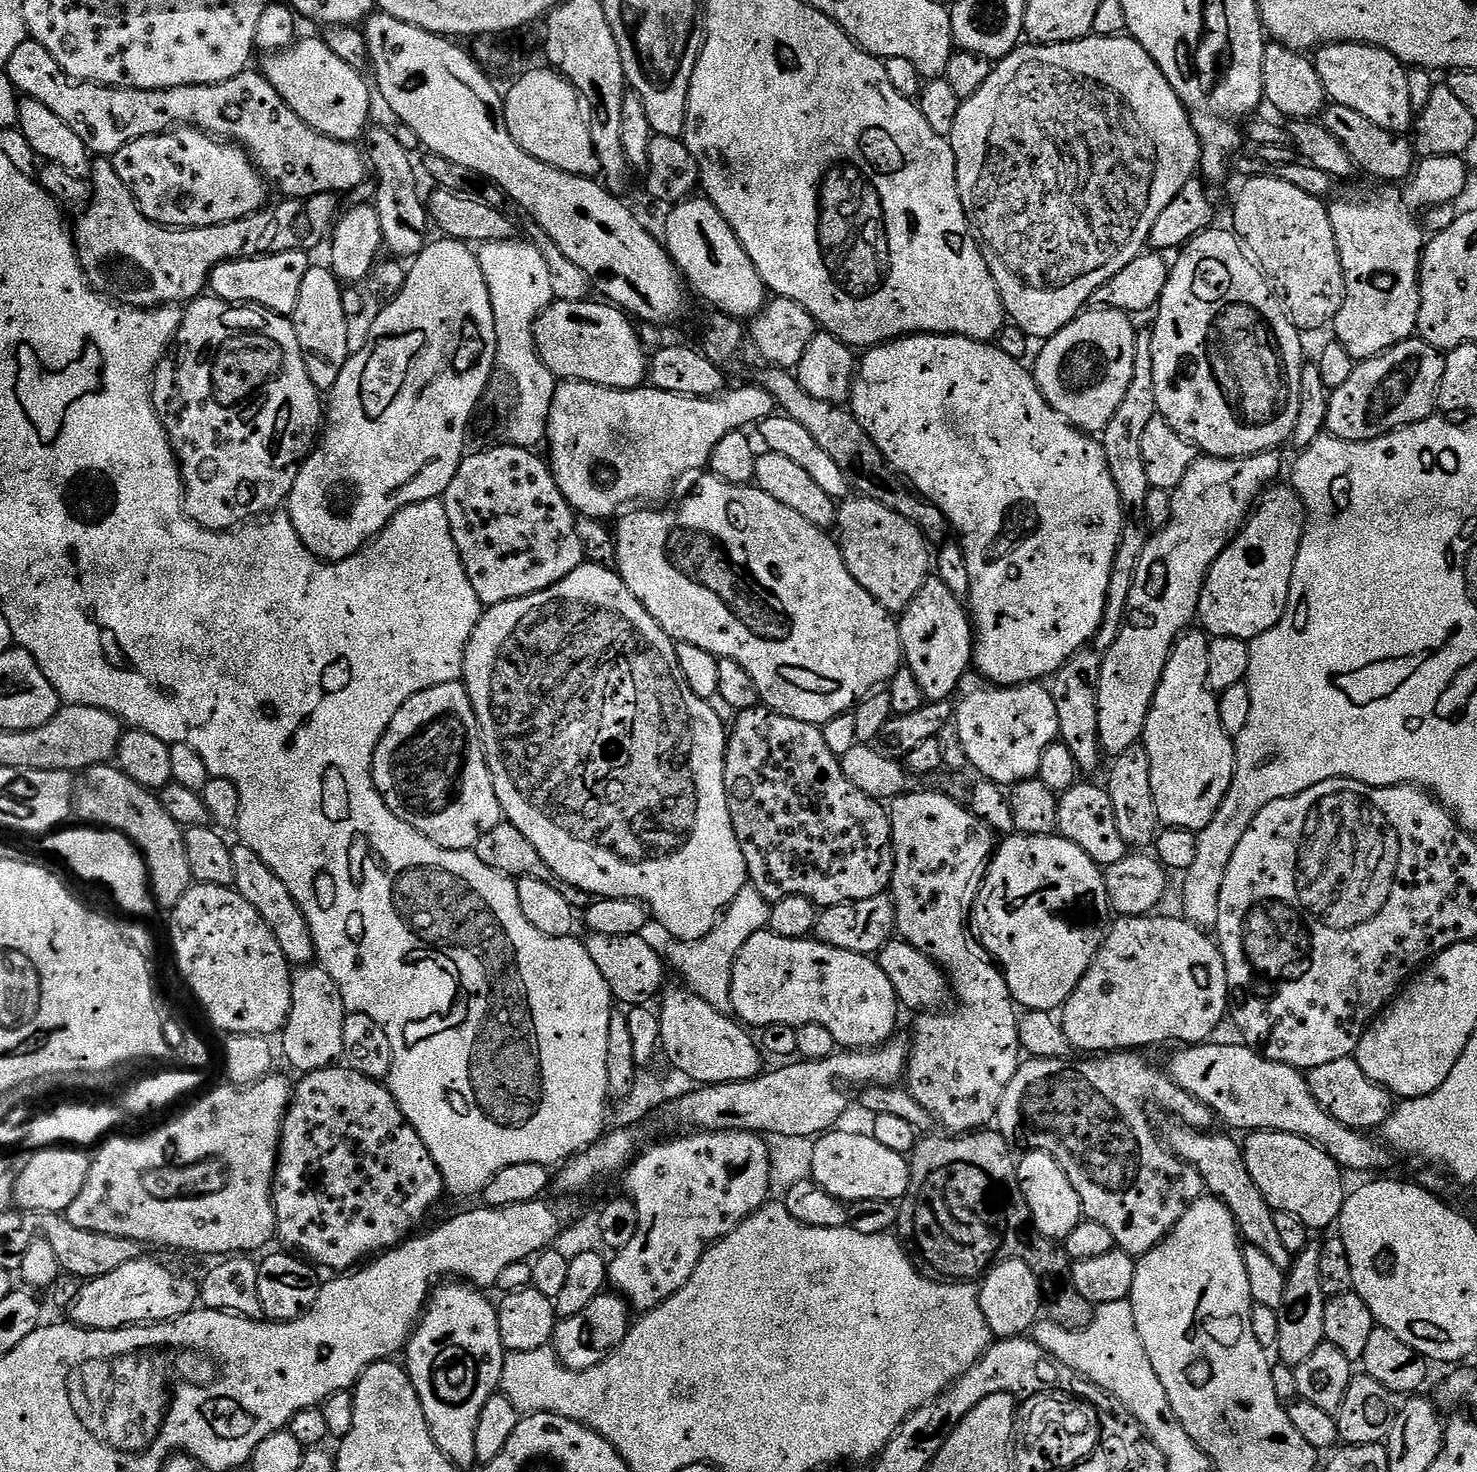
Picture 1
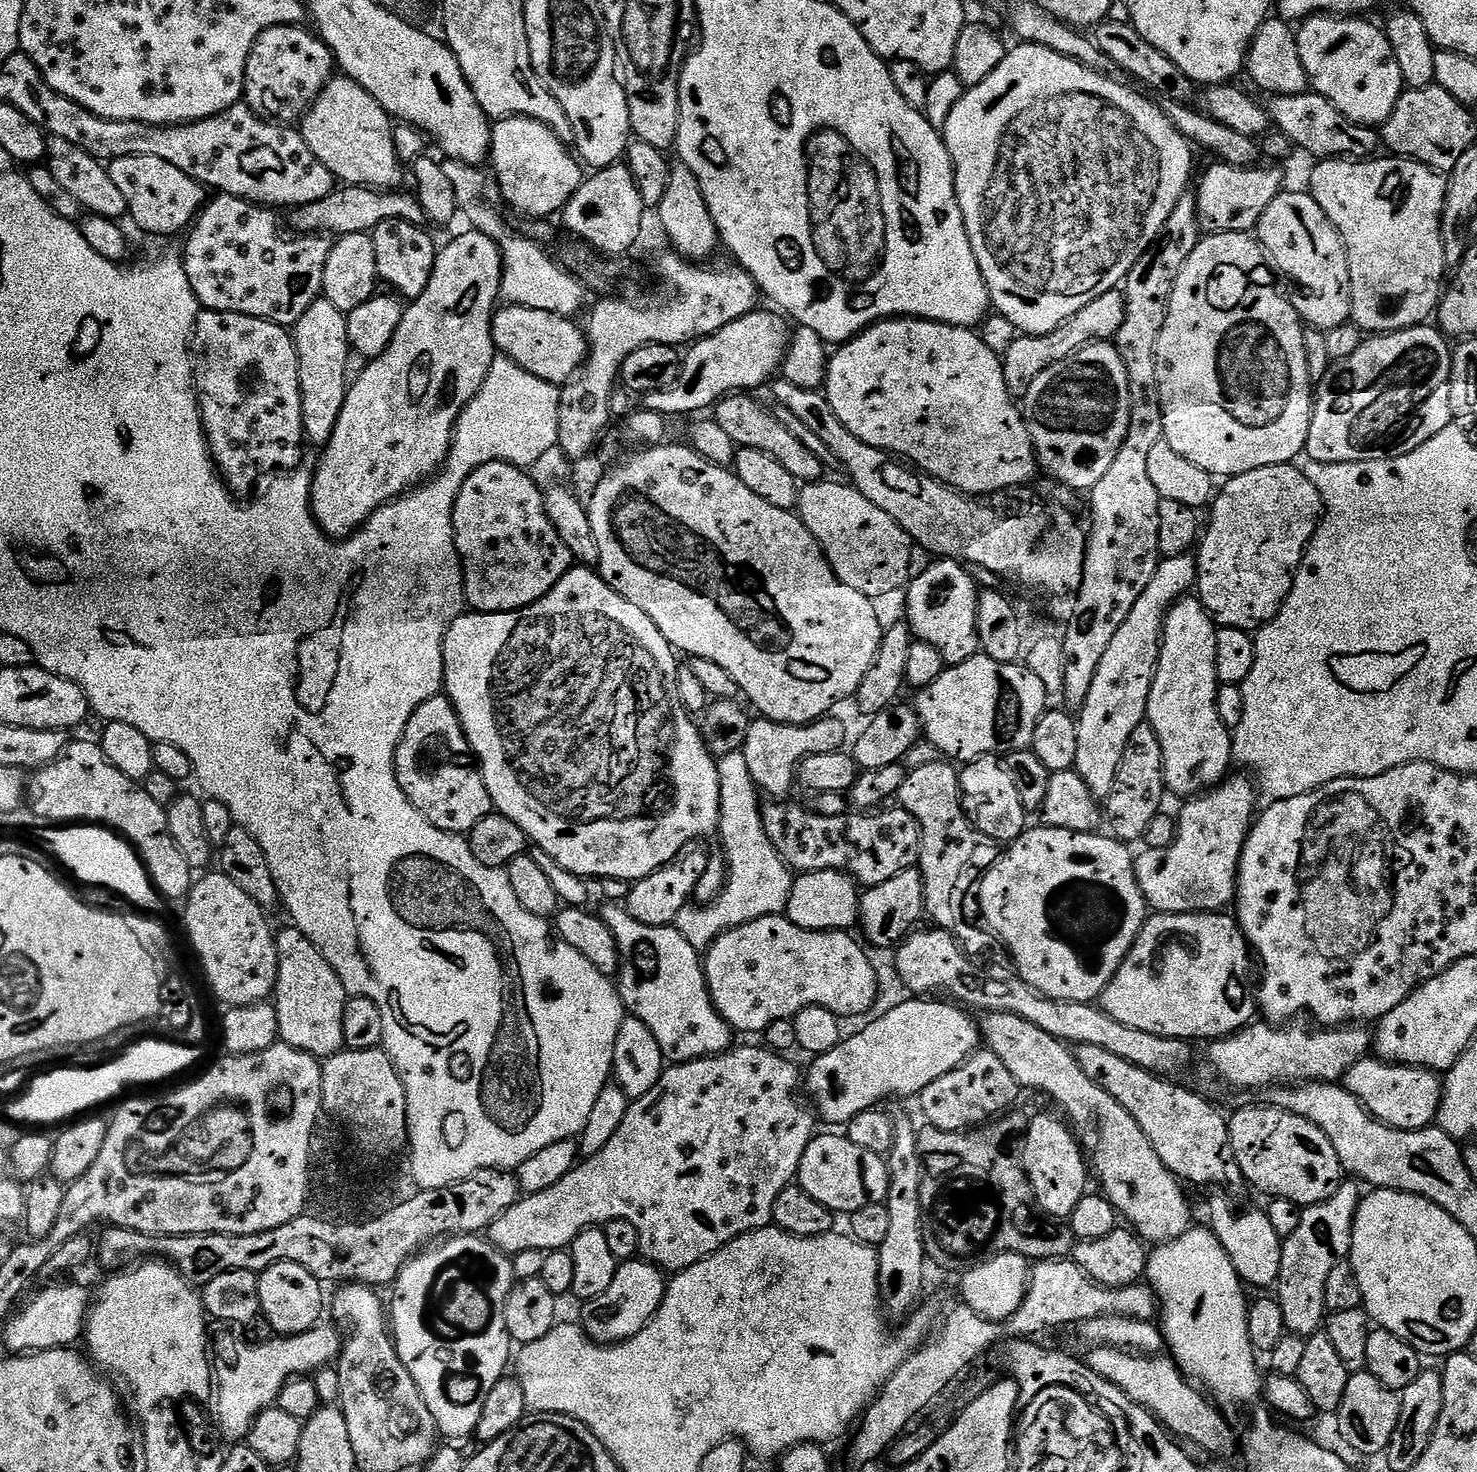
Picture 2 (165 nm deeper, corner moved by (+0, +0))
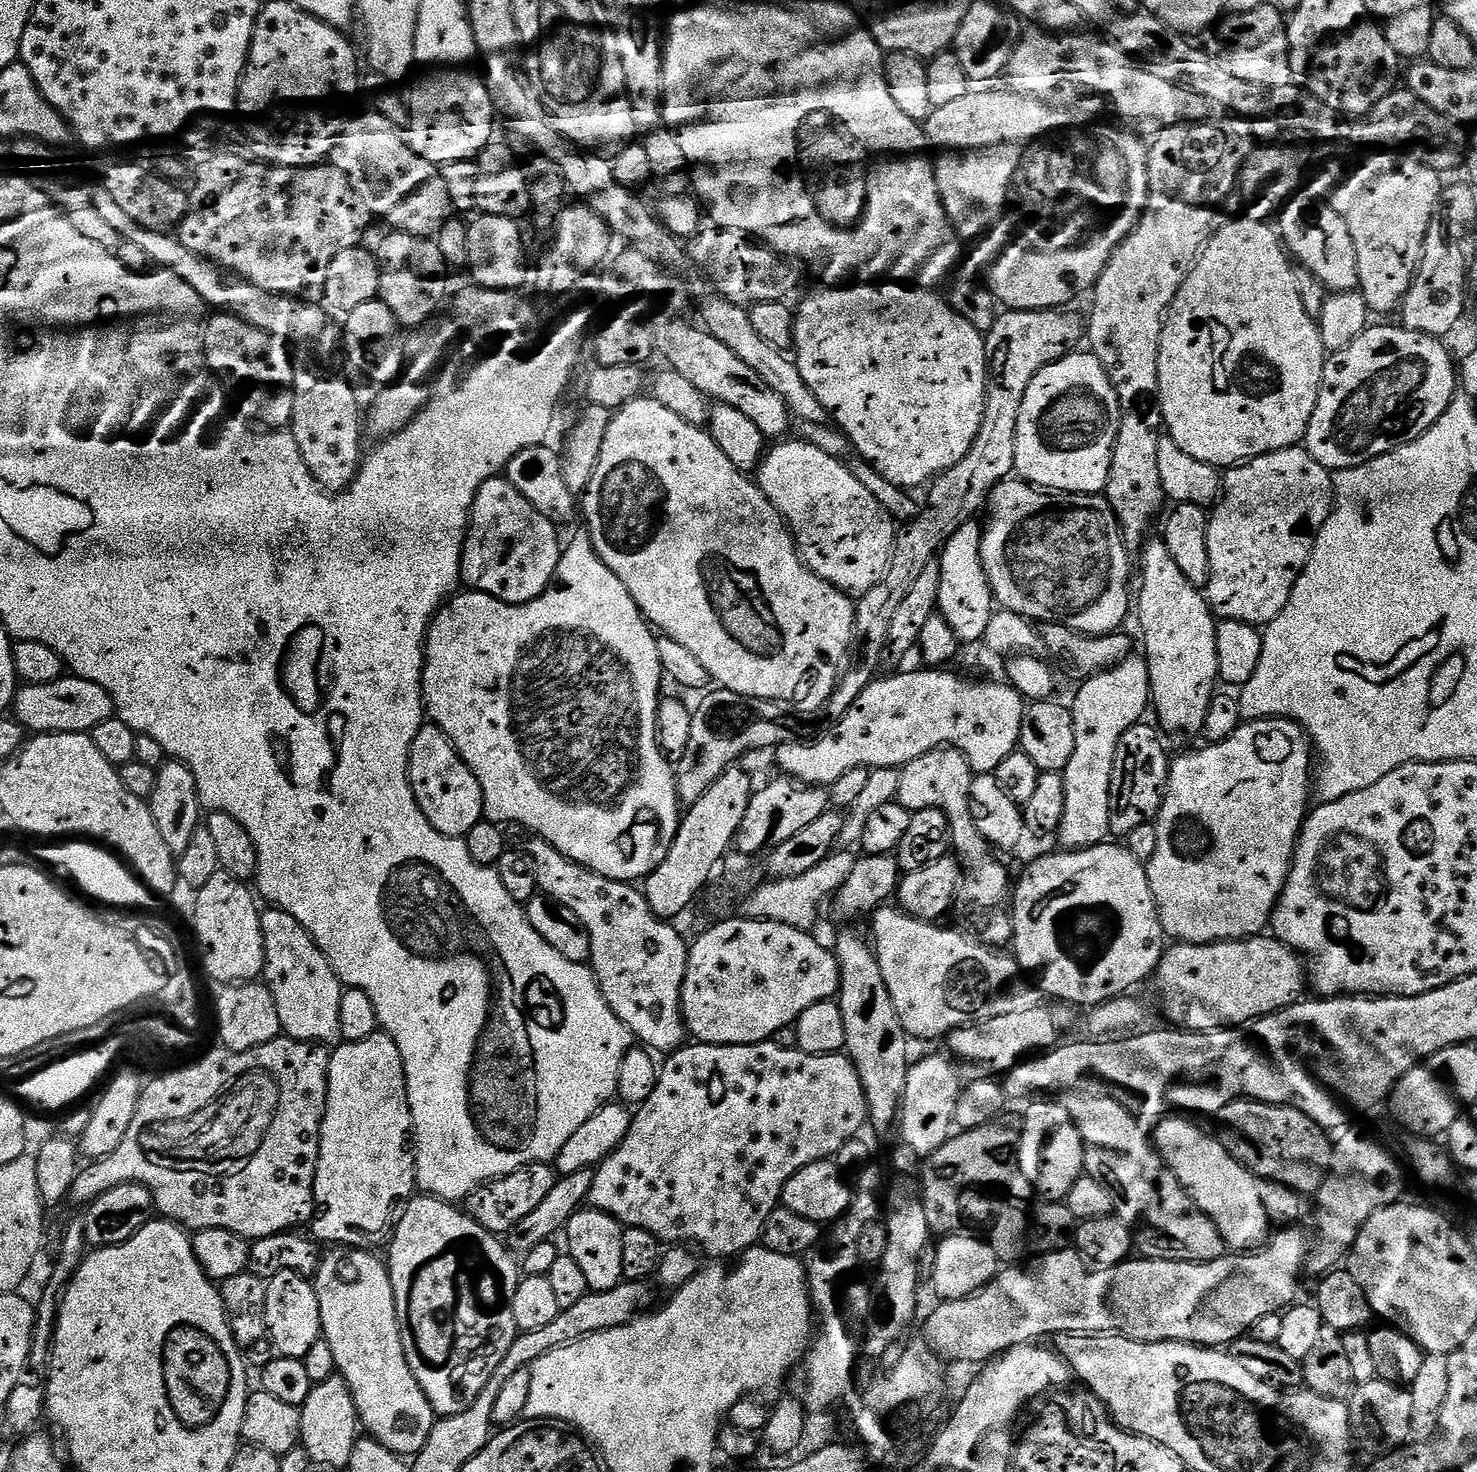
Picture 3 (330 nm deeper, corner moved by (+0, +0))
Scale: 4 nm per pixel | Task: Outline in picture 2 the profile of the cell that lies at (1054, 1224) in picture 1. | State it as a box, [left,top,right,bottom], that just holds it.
[1022,1116,1090,1222]

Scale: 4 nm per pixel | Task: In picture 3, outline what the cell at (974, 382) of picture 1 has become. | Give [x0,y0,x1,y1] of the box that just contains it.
[794,282,988,490]

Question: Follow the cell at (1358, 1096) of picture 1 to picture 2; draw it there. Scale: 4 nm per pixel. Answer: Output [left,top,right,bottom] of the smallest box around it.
[1342,1058,1444,1132]

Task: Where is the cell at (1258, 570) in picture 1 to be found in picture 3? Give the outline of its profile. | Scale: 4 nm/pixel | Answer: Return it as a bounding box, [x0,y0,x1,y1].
[1206,447,1334,626]

